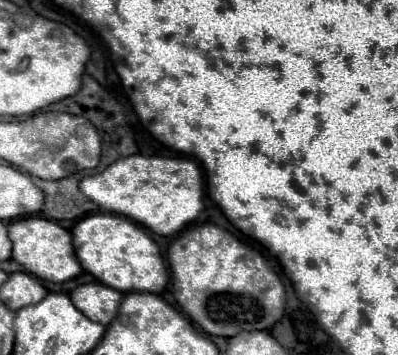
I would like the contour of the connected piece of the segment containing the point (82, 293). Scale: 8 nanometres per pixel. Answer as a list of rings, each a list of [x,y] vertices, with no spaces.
[[[87,283],[73,289],[69,297],[73,299],[73,305],[85,317],[107,327],[117,315],[117,307],[123,293],[113,291],[111,287],[105,287],[103,283]]]

